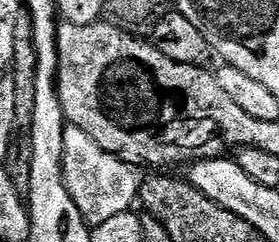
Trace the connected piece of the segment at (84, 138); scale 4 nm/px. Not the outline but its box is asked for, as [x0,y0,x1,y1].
[62,124,140,226]

